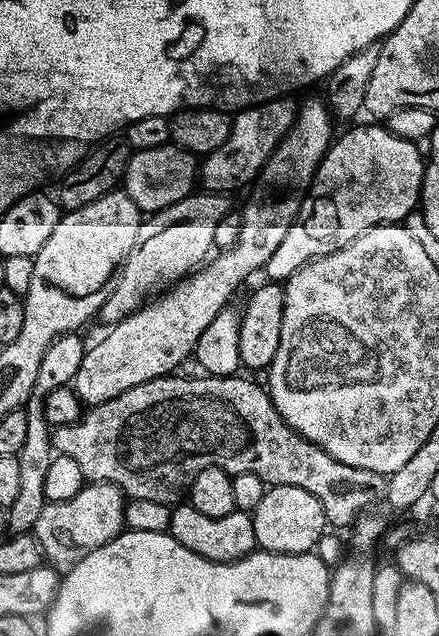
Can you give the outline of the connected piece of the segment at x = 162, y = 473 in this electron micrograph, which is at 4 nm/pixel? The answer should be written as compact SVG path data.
M167 375L140 383L124 391L124 395L116 395L116 399L87 408L74 424L57 426L52 433L55 450L61 456L73 459L87 482L117 485L127 498L133 500L146 499L170 505L175 500L178 477L190 479L205 469L223 469L231 475L249 471L252 475L260 475L267 486L304 487L308 495L320 499L327 526L334 528L335 525L338 529L353 526L359 514L366 511L361 509L368 508L370 501L377 497L379 500L379 474L360 467L348 467L312 444L307 437L301 437L276 411L263 386L261 389L256 382L245 381L242 375L178 376Z

